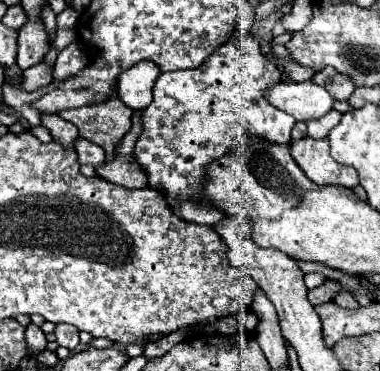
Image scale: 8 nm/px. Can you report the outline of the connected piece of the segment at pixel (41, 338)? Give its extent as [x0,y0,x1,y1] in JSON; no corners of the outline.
[25,323,47,355]

